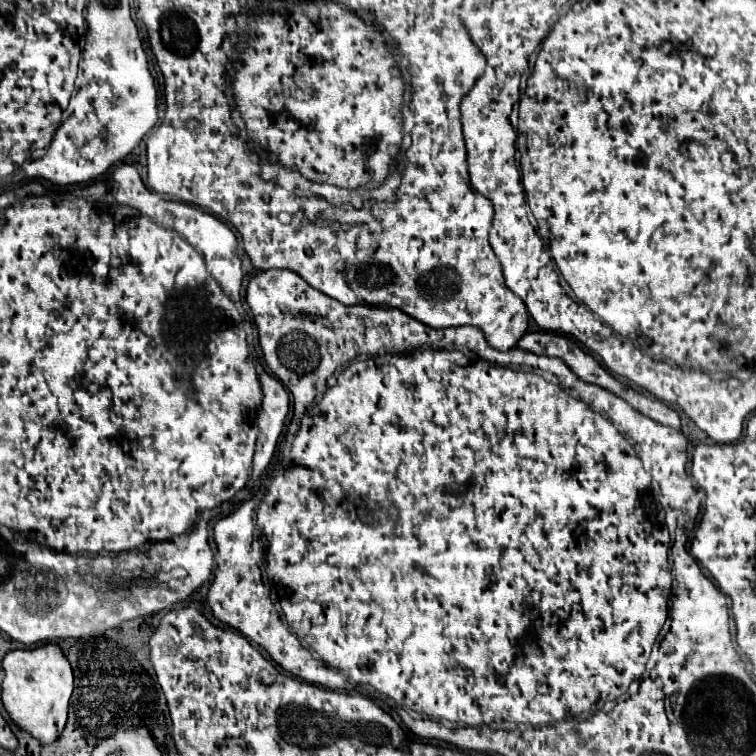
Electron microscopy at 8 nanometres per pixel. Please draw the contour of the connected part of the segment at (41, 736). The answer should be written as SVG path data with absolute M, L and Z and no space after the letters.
M44 644L32 650L12 650L4 656L2 702L12 722L36 738L42 746L52 744L68 720L68 702L72 696L72 668L56 644Z

